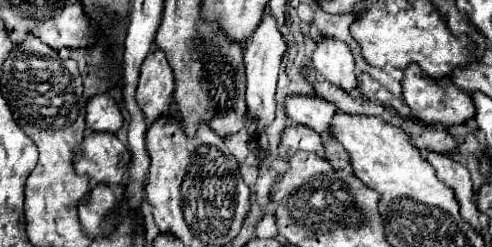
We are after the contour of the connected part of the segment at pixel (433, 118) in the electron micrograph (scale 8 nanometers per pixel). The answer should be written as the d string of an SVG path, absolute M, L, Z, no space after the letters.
M409 65L405 69L405 79L403 79L403 99L411 107L413 115L425 123L441 123L445 127L449 125L463 125L465 121L475 117L475 105L471 101L471 95L463 89L459 89L451 77L443 77L439 81L429 79L427 75L419 73L417 65Z

